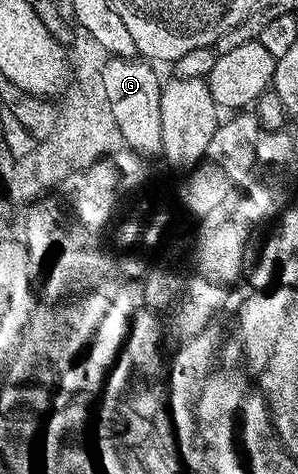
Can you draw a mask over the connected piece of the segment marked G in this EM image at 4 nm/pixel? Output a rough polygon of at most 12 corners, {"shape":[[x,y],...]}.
{"shape":[[110,57],[105,90],[125,148],[162,152],[160,95],[146,59]]}

